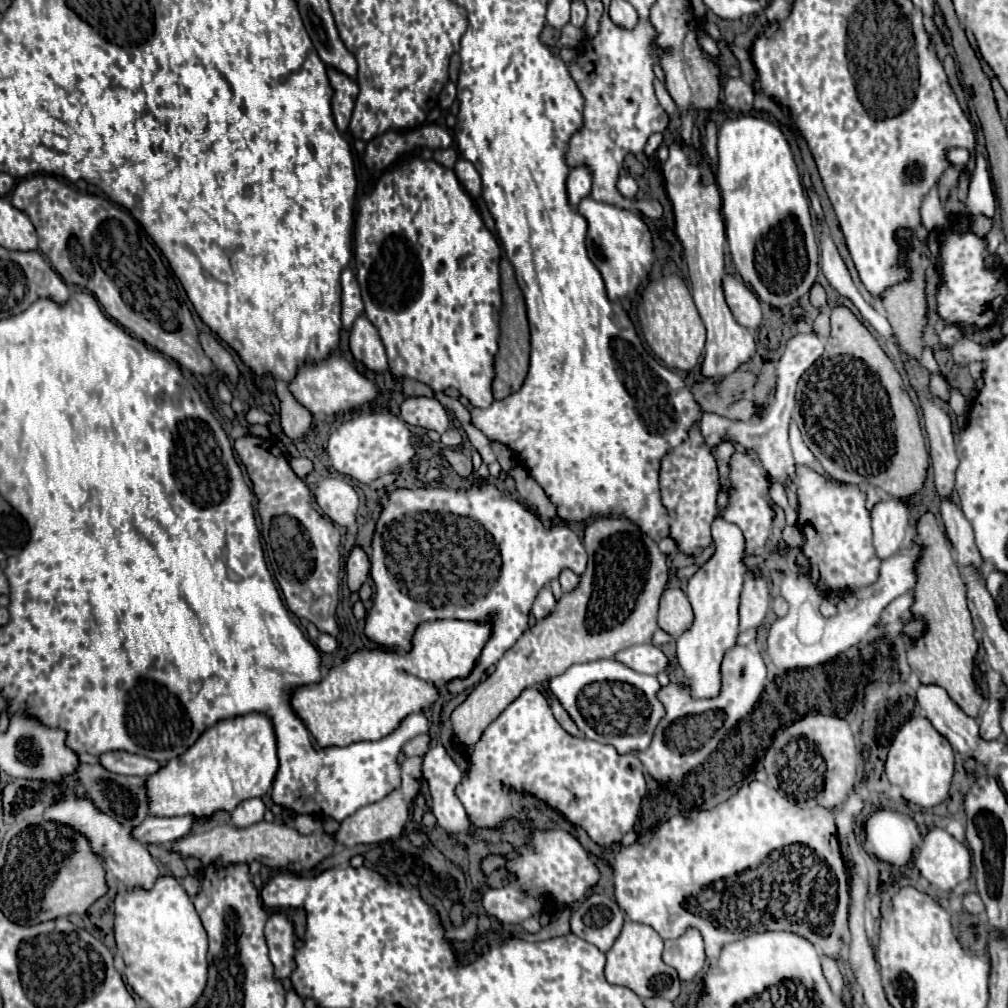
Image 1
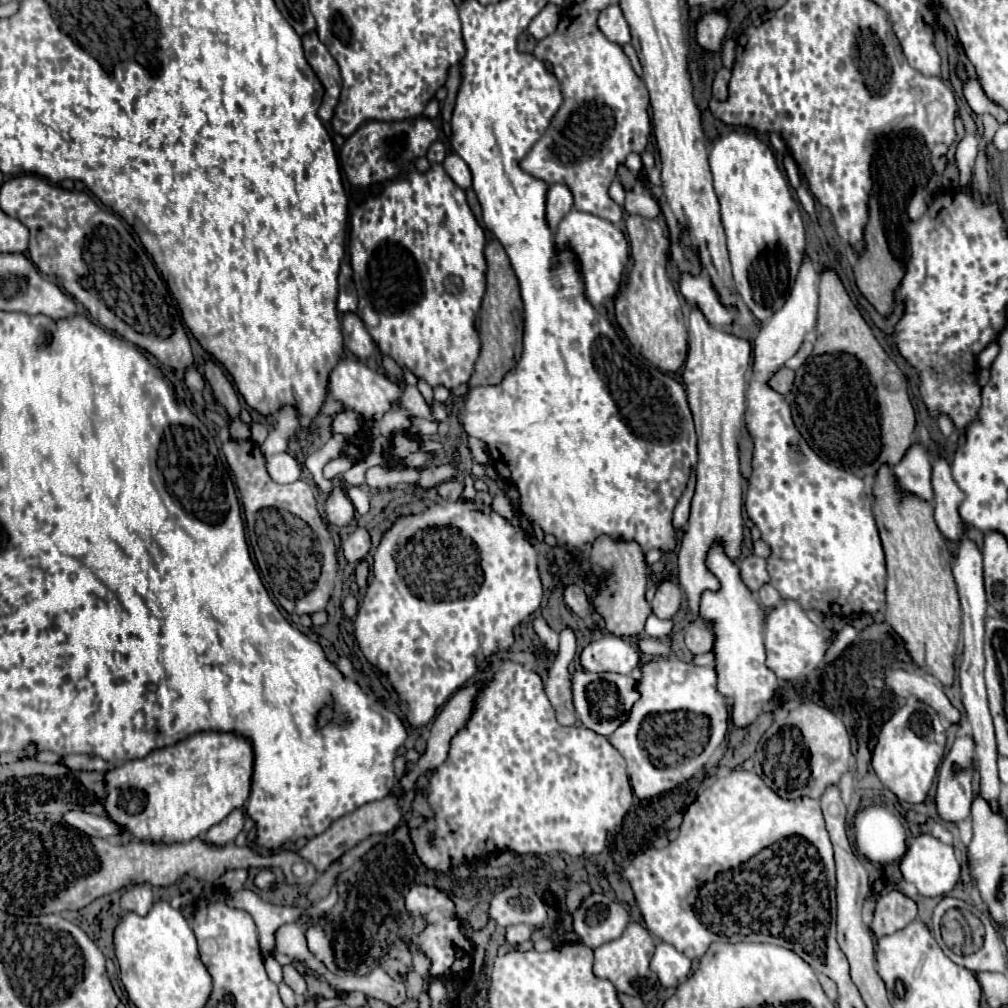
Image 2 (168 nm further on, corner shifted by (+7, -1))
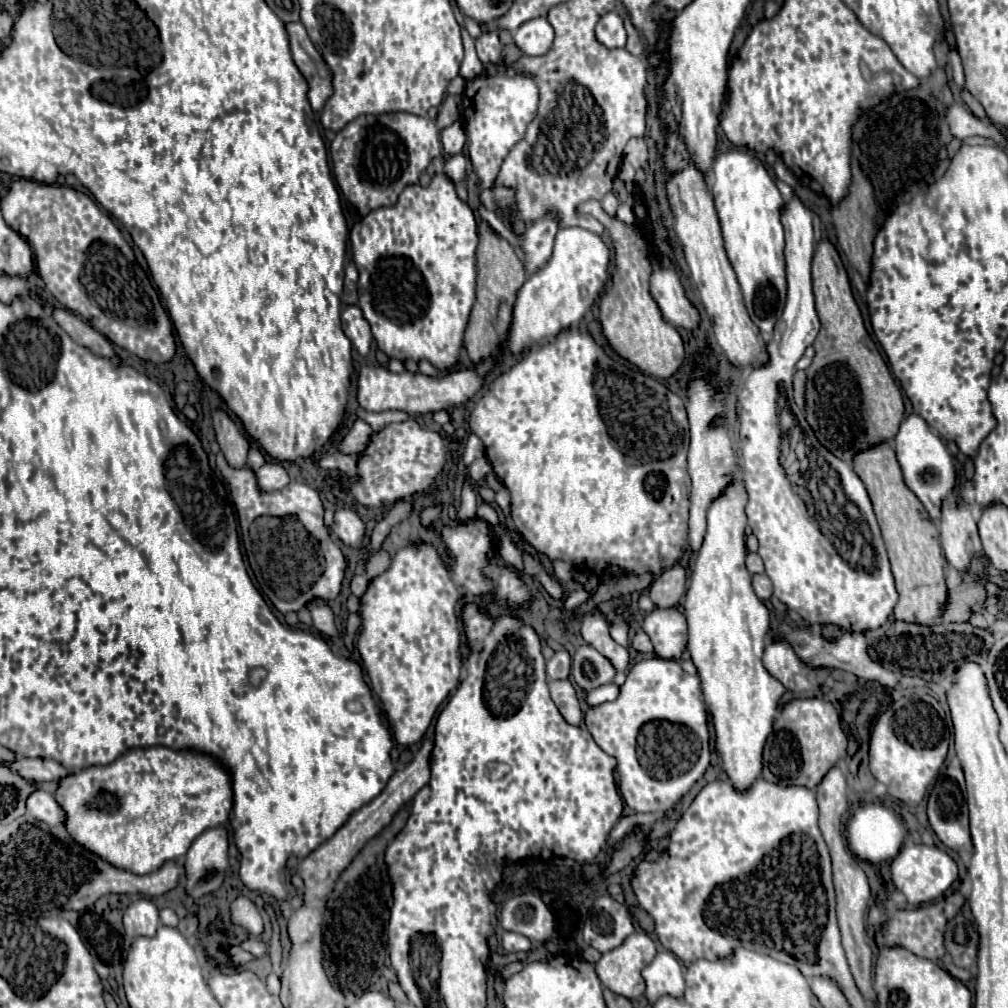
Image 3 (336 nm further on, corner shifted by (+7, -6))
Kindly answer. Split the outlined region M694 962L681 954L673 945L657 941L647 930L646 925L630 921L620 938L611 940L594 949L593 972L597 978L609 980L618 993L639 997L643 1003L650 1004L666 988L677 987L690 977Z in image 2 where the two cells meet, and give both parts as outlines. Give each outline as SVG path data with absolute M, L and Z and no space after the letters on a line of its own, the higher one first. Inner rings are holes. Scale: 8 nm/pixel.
M630 921L620 938L606 942L594 949L593 972L597 978L609 980L618 993L639 997L643 1003L649 1005L649 1000L653 1000L657 996L657 992L660 994L662 992L658 976L649 968L656 943L657 940L652 937L646 925Z
M657 941L649 968L658 976L662 990L677 987L690 977L694 962L673 945Z

